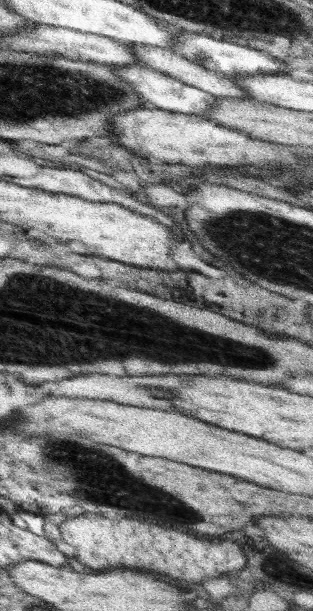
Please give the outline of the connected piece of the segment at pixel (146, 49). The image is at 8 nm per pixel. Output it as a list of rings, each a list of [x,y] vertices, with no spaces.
[[[126,43],[126,45],[130,45],[137,60],[146,67],[152,67],[158,72],[168,74],[216,97],[253,100],[247,96],[243,88],[239,87],[239,84],[231,80],[231,77],[220,71],[208,70],[172,49],[136,43]]]

